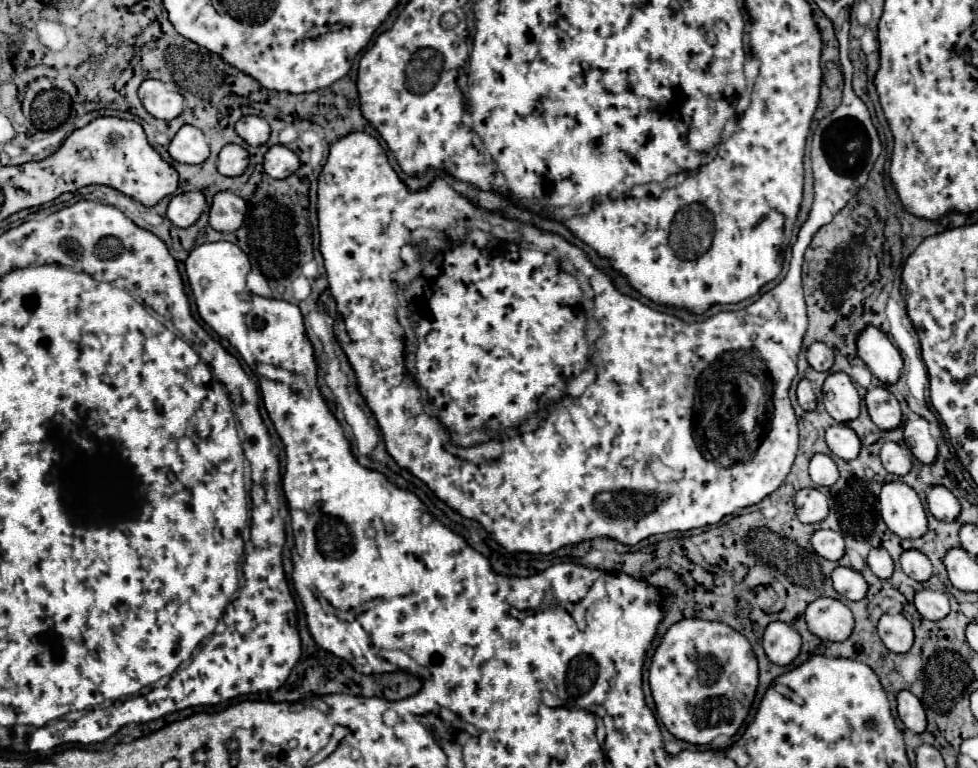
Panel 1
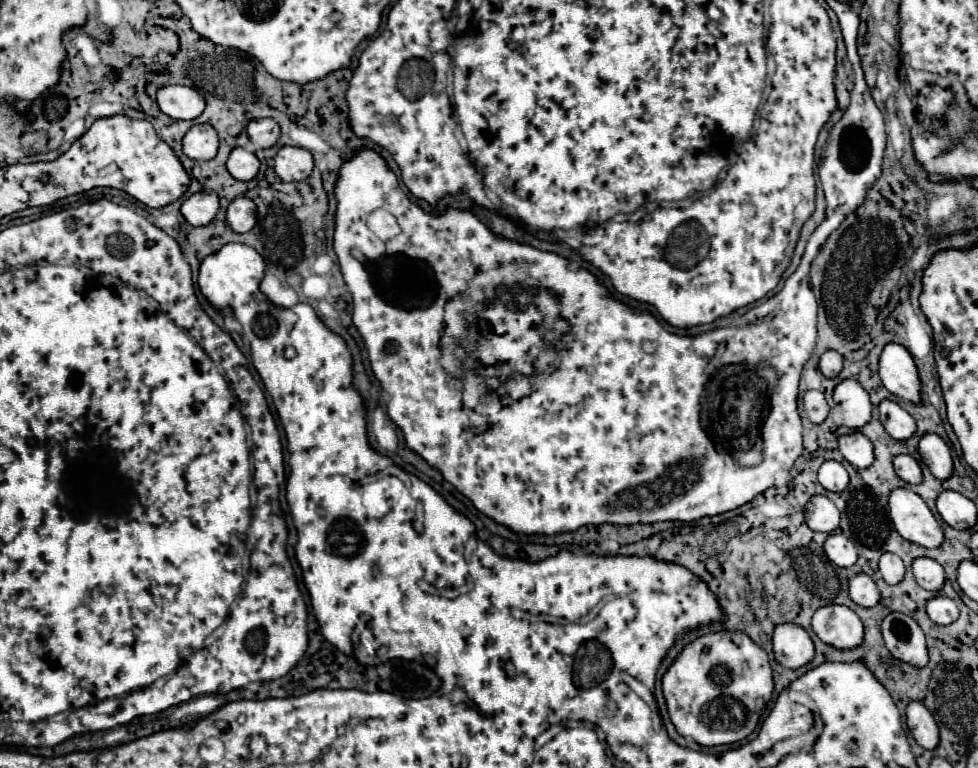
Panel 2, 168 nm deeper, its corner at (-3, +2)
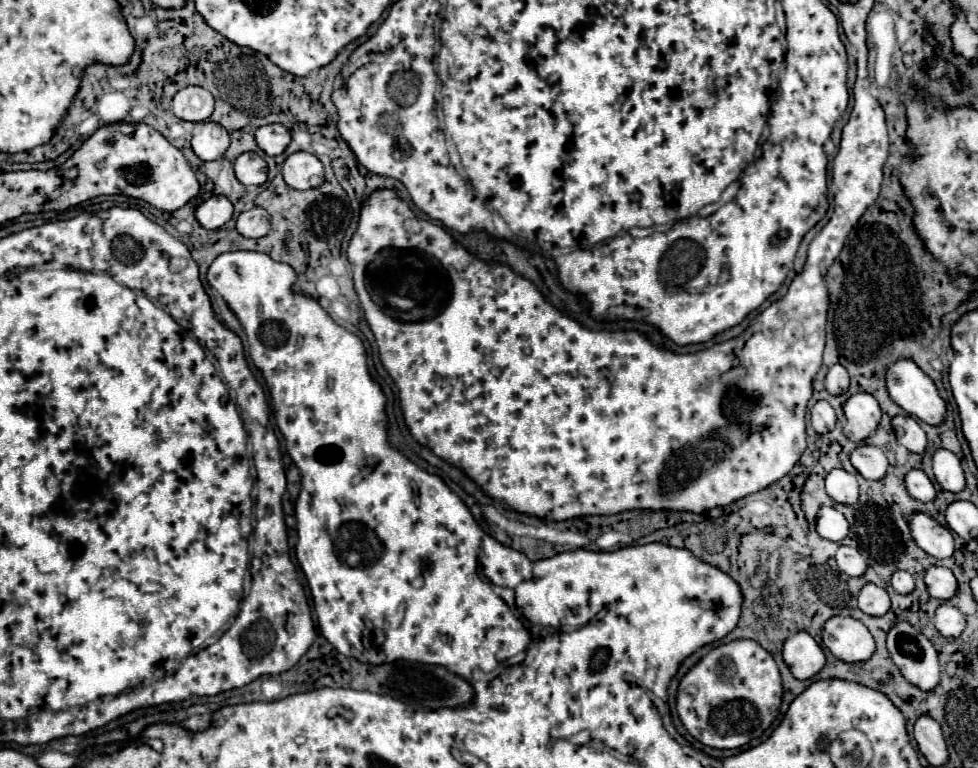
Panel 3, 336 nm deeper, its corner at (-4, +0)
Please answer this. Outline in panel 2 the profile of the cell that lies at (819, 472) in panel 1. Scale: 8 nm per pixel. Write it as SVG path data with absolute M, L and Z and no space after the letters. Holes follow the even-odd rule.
M826 460L818 470L818 482L830 492L842 492L848 486L848 472L836 460Z

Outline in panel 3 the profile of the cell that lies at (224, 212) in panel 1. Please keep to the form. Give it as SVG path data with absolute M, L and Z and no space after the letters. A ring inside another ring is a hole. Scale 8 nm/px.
M251 208L239 214L237 218L237 232L245 238L263 238L271 230L271 220L267 210Z

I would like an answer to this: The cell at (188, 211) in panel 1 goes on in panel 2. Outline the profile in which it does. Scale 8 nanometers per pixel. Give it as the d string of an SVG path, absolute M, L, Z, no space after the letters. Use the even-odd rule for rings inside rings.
M208 190L196 192L184 200L180 212L188 224L206 226L208 222L214 220L214 216L218 212L218 194L212 190L210 192Z

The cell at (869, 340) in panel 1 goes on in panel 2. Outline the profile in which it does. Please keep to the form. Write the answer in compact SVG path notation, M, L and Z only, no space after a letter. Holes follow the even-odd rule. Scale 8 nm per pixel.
M888 342L880 354L878 374L882 384L900 400L920 400L920 380L910 352L896 342Z

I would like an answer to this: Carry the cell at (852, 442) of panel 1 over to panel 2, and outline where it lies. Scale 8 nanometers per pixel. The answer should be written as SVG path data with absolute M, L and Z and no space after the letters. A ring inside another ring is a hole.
M860 432L840 436L838 438L838 448L840 448L840 454L856 468L866 468L874 462L872 442Z

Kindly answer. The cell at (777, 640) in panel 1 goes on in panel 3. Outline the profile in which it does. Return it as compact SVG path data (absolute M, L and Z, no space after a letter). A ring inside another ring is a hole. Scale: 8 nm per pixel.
M797 632L783 646L783 660L797 680L809 680L825 666L825 654L813 636Z

